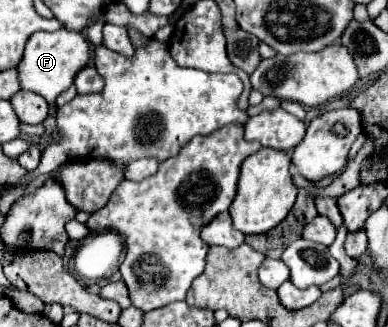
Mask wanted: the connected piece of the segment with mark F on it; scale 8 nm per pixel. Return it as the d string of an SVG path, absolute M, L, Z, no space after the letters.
M63 28L55 32L35 32L25 46L21 64L17 66L21 88L41 94L49 104L56 108L57 96L73 84L77 72L87 66L89 58L91 58L89 42L81 32L71 32Z

